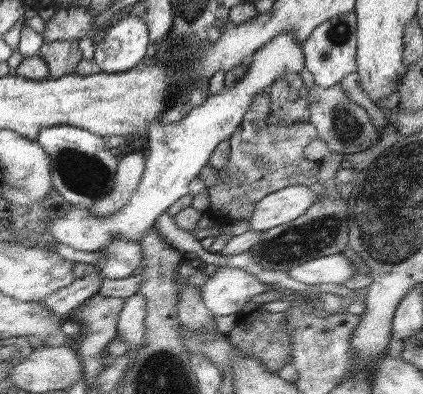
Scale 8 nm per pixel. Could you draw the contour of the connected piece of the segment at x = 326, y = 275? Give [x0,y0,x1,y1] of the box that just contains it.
[287,252,362,287]

